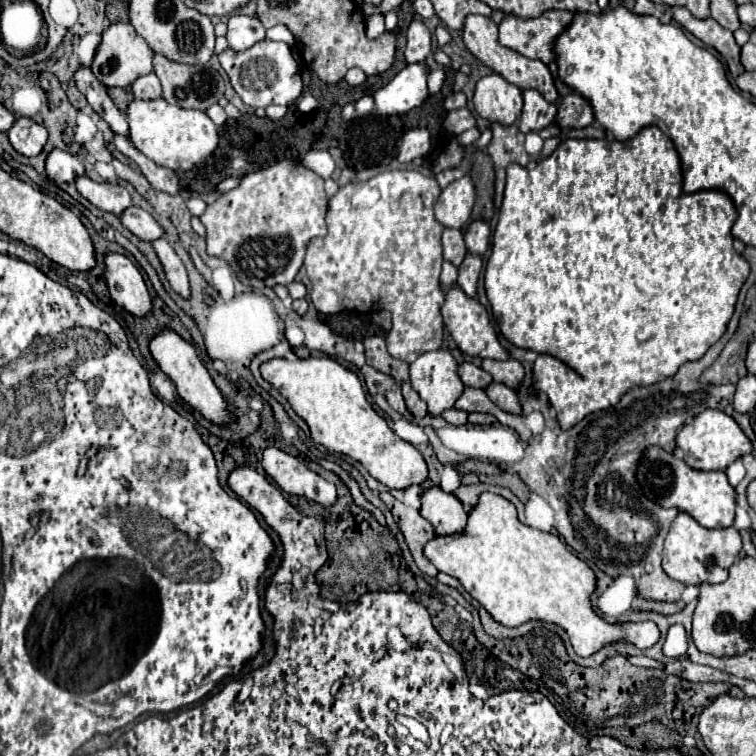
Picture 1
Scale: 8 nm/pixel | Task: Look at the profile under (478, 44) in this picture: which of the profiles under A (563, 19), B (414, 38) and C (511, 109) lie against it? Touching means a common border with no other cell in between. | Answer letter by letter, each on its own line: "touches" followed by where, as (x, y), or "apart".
A: touches (516, 50)
B: apart
C: touches (507, 80)

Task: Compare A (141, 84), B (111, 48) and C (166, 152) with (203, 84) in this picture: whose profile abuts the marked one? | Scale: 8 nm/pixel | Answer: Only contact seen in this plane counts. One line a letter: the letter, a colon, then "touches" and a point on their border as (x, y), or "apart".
A: touches (159, 81)
B: touches (151, 63)
C: touches (181, 106)

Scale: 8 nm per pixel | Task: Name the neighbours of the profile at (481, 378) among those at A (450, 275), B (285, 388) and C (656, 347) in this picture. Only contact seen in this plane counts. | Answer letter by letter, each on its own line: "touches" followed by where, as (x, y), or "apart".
A: apart
B: apart
C: apart

